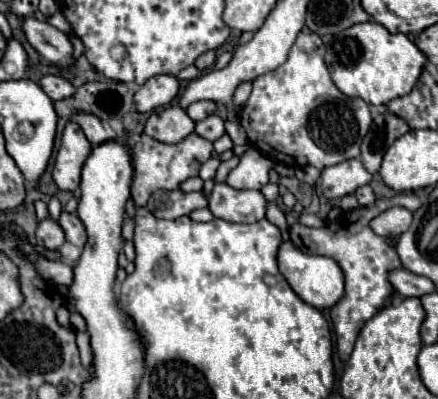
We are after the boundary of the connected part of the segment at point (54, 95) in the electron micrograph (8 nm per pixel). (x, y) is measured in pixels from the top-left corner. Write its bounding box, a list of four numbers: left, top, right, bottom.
[40,74,76,100]

